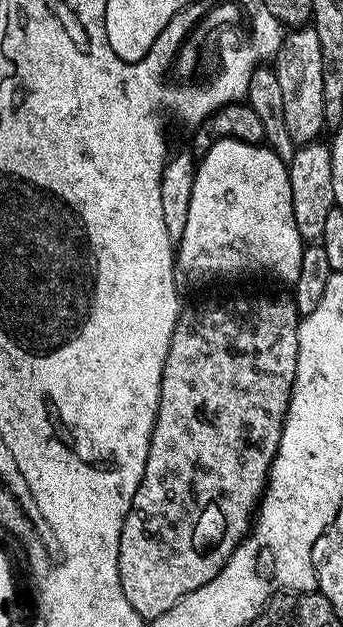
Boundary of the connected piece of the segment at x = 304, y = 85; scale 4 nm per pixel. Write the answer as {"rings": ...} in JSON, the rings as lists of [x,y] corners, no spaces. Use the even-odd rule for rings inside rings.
{"rings":[[[307,25],[291,30],[283,38],[282,48],[276,56],[276,70],[280,81],[280,90],[284,96],[284,121],[288,125],[288,133],[295,145],[313,143],[319,138],[318,135],[326,127],[324,117],[324,65],[320,53],[320,37],[314,31],[313,26]]]}

